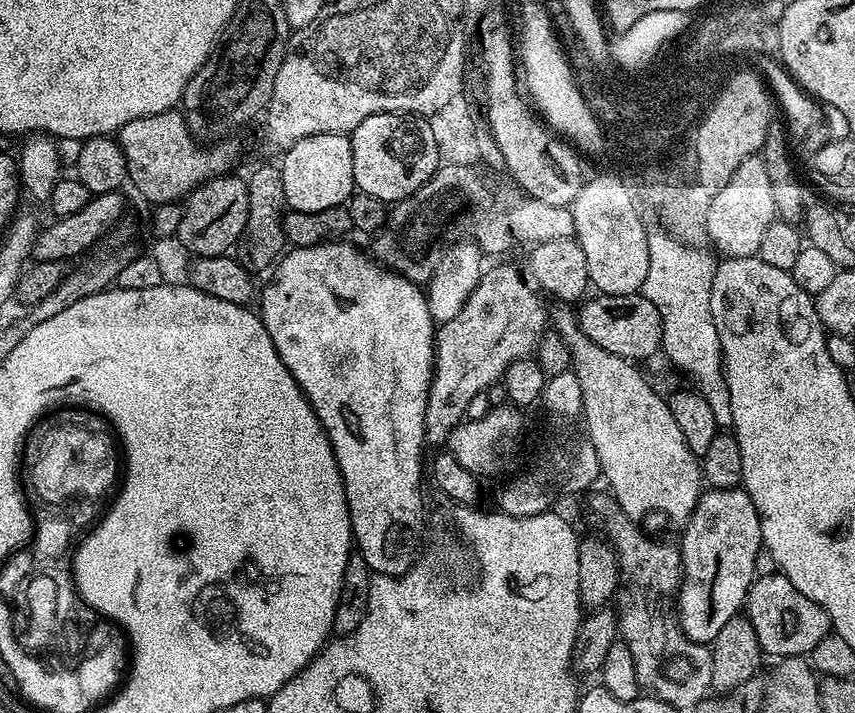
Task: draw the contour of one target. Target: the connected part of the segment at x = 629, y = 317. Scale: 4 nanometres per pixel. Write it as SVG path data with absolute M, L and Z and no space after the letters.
M596 294L593 297L593 300L584 309L579 309L578 312L580 329L582 330L582 334L586 334L586 338L590 338L590 342L602 346L602 350L610 350L610 354L618 354L618 358L626 358L633 362L648 360L655 352L657 354L661 351L661 344L663 342L662 317L653 302L648 301L641 294L634 296L606 296Z

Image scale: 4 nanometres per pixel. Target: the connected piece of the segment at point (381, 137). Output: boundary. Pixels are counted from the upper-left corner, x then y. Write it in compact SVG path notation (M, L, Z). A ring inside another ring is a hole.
M379 112L368 116L350 134L354 150L354 182L361 192L385 202L405 200L417 192L440 167L429 121L408 114Z

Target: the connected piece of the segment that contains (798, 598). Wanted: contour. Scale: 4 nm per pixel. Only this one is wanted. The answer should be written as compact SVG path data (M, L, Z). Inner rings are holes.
M782 574L756 577L753 580L751 586L748 587L746 615L750 625L754 626L758 646L765 657L807 657L830 633L826 610L810 602L810 598L806 598L806 594L797 590L794 582L790 582L790 578Z

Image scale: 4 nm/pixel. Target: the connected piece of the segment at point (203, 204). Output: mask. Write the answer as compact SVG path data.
M236 175L216 176L199 184L183 201L181 221L174 236L193 257L231 253L244 233L246 214L250 214L250 194L247 179Z

